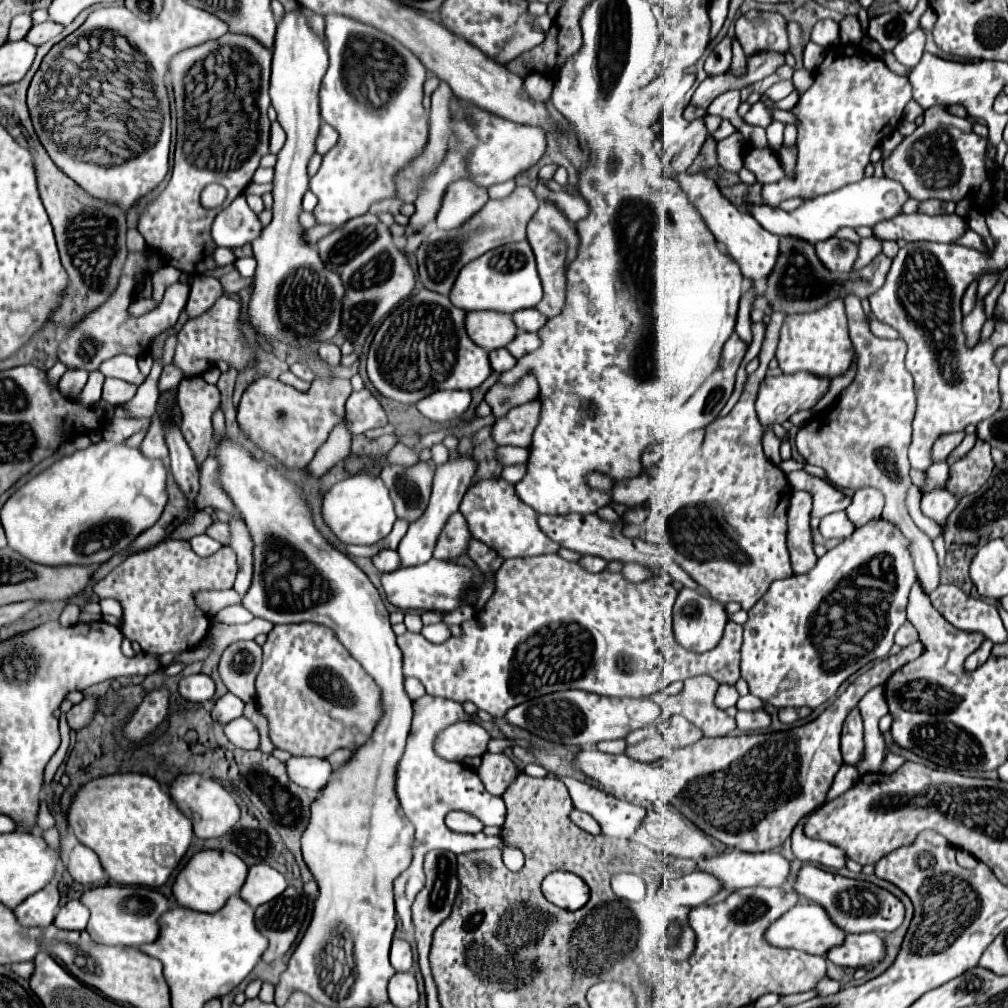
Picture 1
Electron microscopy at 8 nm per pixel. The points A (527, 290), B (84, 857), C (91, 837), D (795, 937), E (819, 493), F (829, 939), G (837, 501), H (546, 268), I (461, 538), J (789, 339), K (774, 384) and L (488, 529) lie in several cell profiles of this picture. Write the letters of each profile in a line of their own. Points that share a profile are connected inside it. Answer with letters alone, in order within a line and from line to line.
A
B
C
D F
E G
H
I
J
K
L

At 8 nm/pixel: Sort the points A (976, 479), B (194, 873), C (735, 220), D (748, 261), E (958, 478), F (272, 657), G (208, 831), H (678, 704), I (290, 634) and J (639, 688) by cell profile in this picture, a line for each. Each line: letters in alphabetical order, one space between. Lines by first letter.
A E
B
C D
F I
G
H
J

